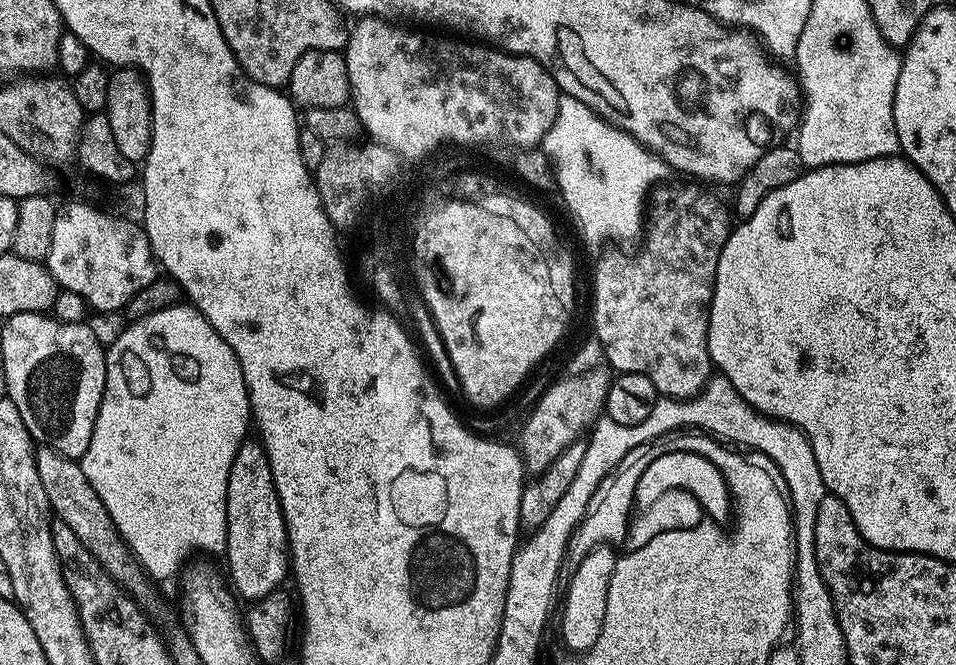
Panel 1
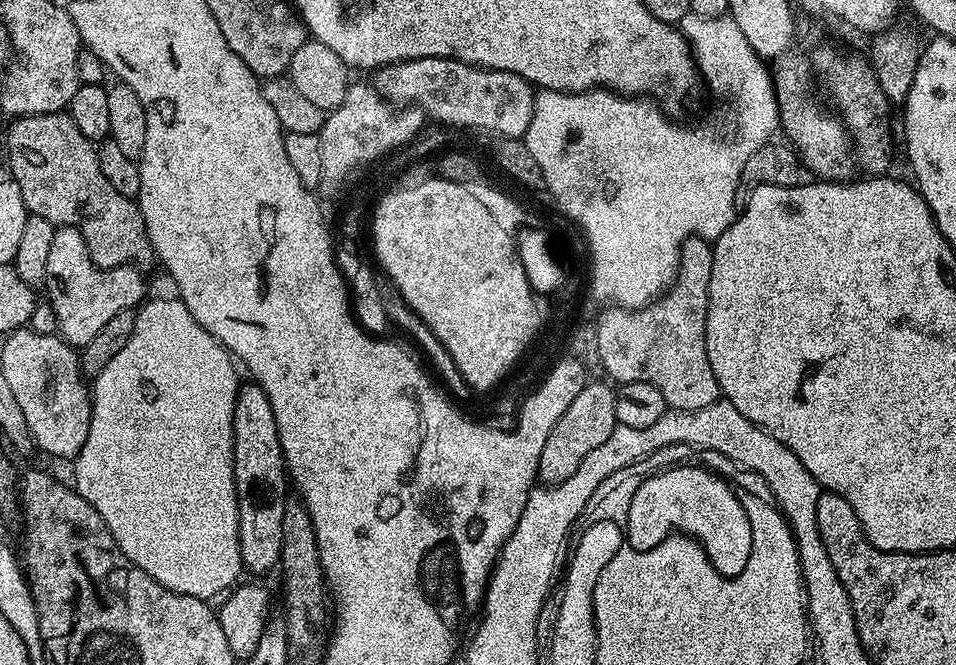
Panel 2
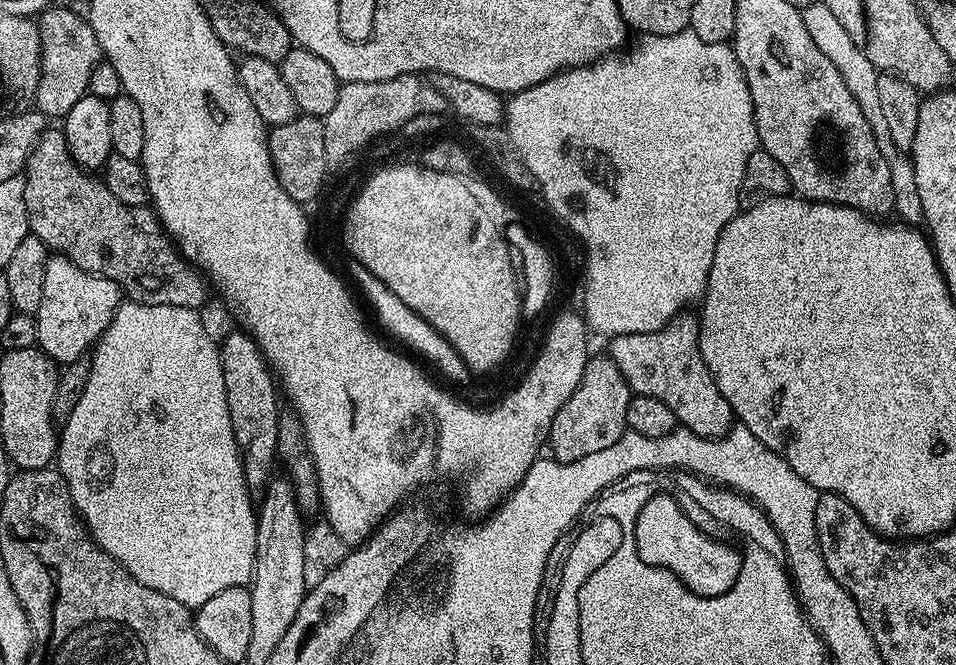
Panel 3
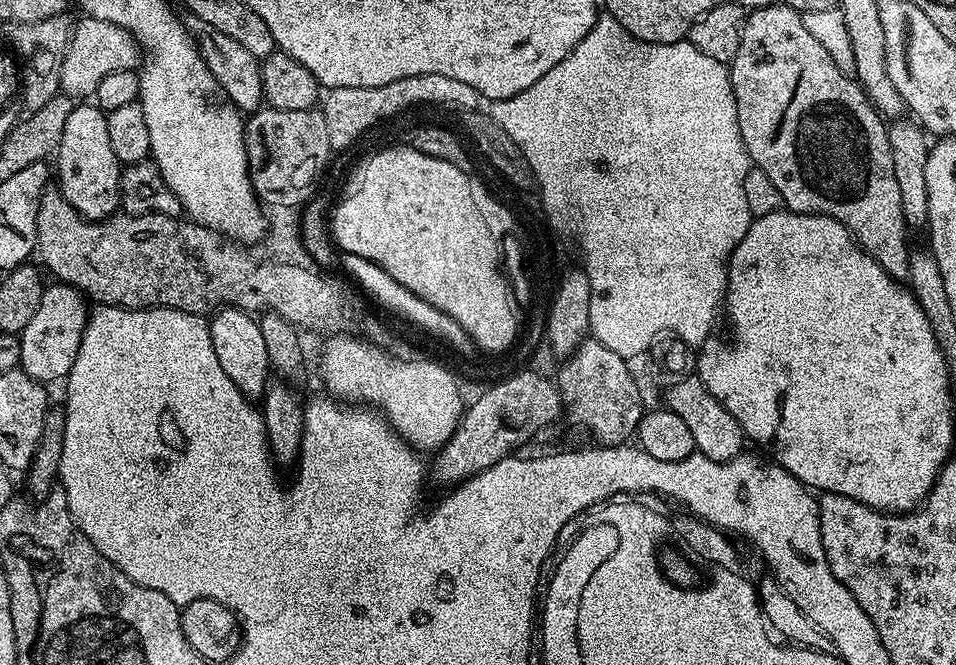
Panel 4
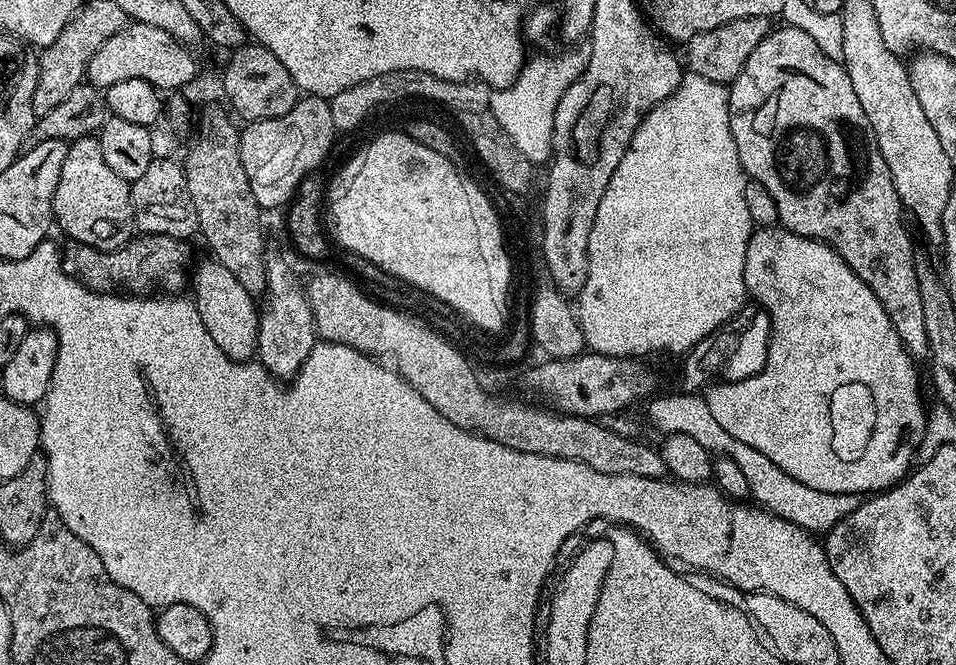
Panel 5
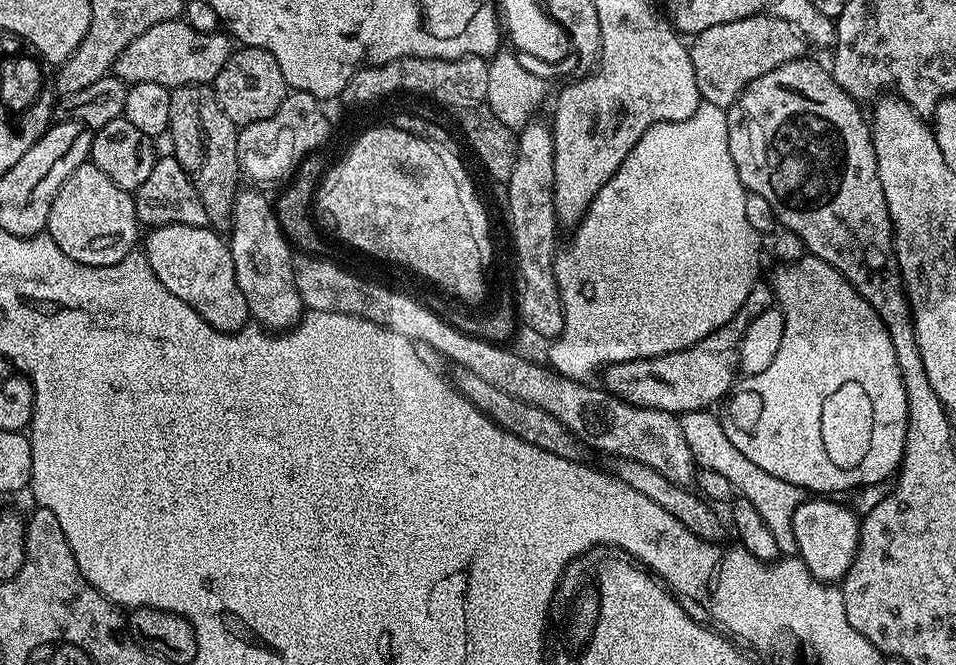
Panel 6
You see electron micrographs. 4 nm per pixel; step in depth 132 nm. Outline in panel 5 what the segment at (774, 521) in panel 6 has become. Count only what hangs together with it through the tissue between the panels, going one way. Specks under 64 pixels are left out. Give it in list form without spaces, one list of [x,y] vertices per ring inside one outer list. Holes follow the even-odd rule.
[[[690,390],[679,391],[676,394],[657,395],[648,402],[649,422],[660,431],[660,434],[687,434],[713,455],[732,458],[744,473],[753,501],[765,511],[770,511],[816,534],[827,532],[853,512],[856,505],[853,494],[830,494],[829,491],[811,489],[798,479],[790,478],[790,474],[771,462],[766,454],[761,454],[754,447],[731,438],[730,434],[715,421],[714,414],[711,413],[707,399],[703,395]]]

